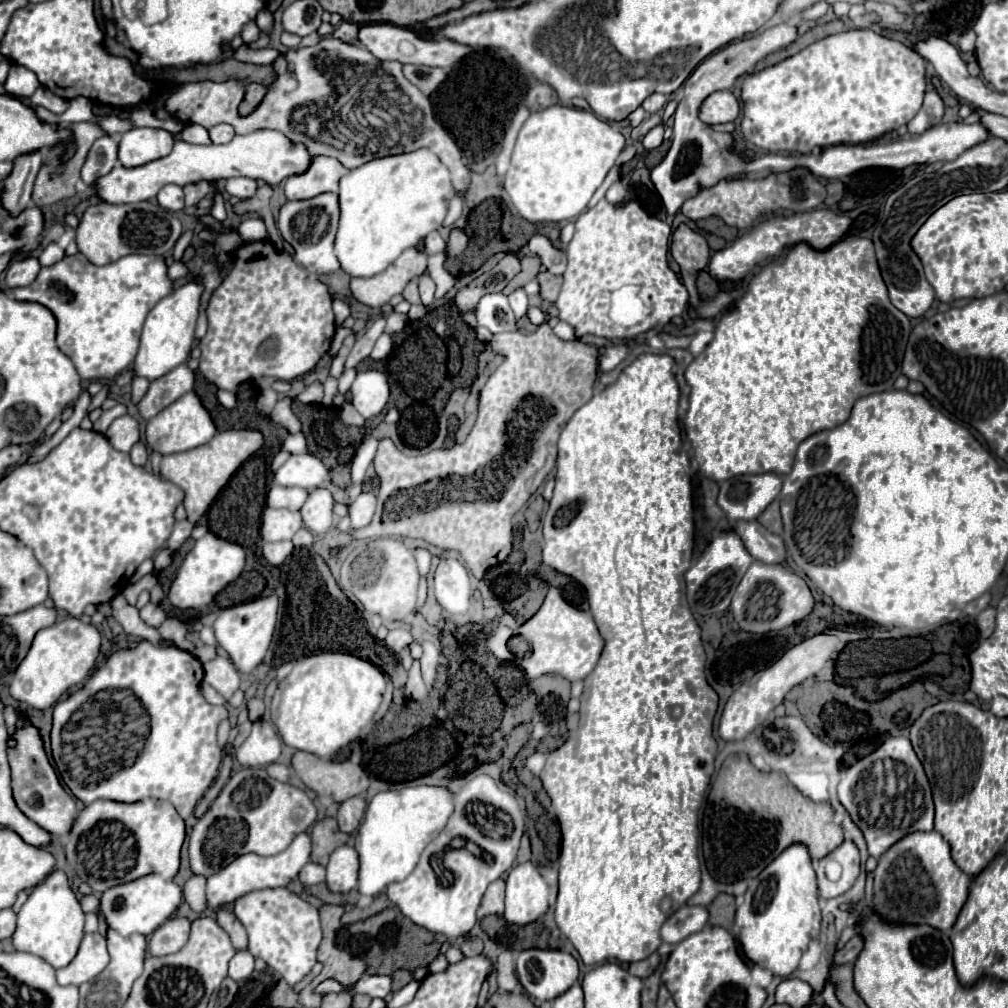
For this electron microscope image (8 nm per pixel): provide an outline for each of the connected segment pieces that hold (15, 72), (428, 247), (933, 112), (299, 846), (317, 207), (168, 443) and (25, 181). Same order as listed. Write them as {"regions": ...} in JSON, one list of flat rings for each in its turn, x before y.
{"regions":[[[11,65,9,77,7,77,7,81,5,81,5,91,7,91,7,93,31,97,37,87,39,87,39,81,37,81,37,75,35,75,33,71,29,71,27,67]],[[433,231,425,237,425,253,427,255,433,255,433,253,439,253,445,249,445,239,439,235,439,231]],[[929,91,925,93,925,101,923,101,923,107,921,111,909,121,907,129,911,135,919,135,927,129,931,129,933,125,941,123,943,119,943,111,945,111,945,105,943,105,943,99,939,97,937,91]],[[299,833,285,851,281,851,273,857,261,857,255,853,241,855,233,863,229,863,225,869,221,869,219,873,215,873,207,879,207,905,211,909,221,909,223,905,233,905,235,899,251,893,251,891,287,887,299,875,301,867,305,863,309,863,309,857,311,857,311,837,307,833]],[[323,193,307,201,287,201,281,207,277,229,281,237,295,249,295,261,313,275,325,275,339,269,339,261,333,253,333,241,339,223,339,201,335,193]],[[189,391,183,397,179,397,175,403,171,403,169,407,165,407,159,415,155,415,147,423,145,441,147,441,149,449,153,449,161,455,167,455,167,453,179,453,179,451,189,451,193,447,199,447,199,445,207,443,215,433,217,433,217,427,211,419,209,411,203,407,197,393]],[[31,151,13,159,13,169,3,183,3,207,11,215,19,215,25,207,31,205,31,191,41,165,41,151]]]}

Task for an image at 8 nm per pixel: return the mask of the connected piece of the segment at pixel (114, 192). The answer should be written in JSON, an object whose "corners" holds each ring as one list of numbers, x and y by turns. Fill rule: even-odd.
{"corners":[[261,129,247,135,235,135,233,141,225,145,191,145,185,143,183,139,177,139,171,155,133,169,117,165,111,173,107,173,97,181,97,189,99,189,99,197,107,203,137,203,137,201,153,199,157,191,169,183,185,187,201,181,215,183,219,179,249,177,255,181,261,179,271,187,275,187,283,179,307,171,311,159,313,155,307,151,305,143,293,143,281,131,271,131,271,129]]}

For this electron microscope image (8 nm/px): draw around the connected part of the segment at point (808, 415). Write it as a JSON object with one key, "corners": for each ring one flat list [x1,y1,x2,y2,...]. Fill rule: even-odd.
{"corners":[[845,237,825,251,817,251,809,247,807,243,799,243,785,255,785,259,779,259,777,263,769,263,767,267,763,267,759,275,755,275,753,281,749,283,749,289,743,295,743,299,734,302,721,315,721,319,717,321,713,341,705,347,703,353,695,357,695,361,685,371,687,383,691,385,691,397,689,397,689,411,683,423,685,423,685,433,693,445,695,459,699,463,701,473,713,481,725,481,725,479,731,479,735,475,745,475,745,473,759,475,759,473,791,471,791,463,795,459,795,447,799,447,799,443,807,439,807,435,815,435,815,431,825,431,825,429,837,427,839,423,845,423,851,415,851,407,855,405,859,397,893,389,893,381,901,375,901,361,903,361,903,353,905,353,905,345,909,337,909,327,911,327,909,317,903,315,889,301,887,287,883,283,883,277,875,259,873,243,869,239]]}

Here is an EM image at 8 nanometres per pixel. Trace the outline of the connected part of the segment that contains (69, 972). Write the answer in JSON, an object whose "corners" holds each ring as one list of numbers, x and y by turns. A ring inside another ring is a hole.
{"corners":[[85,933,75,959,57,971,57,981,61,985,81,985,95,979,95,975,99,975,107,963,107,941,99,933]]}

